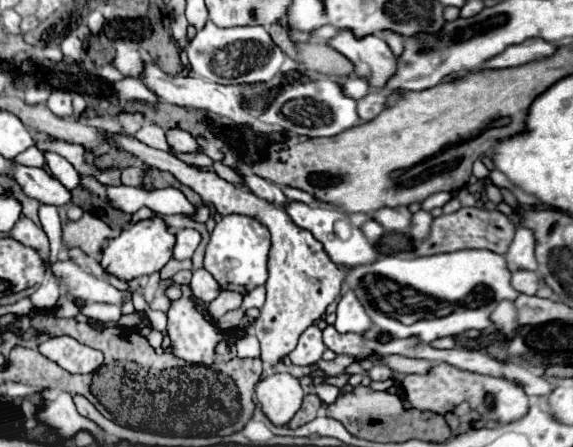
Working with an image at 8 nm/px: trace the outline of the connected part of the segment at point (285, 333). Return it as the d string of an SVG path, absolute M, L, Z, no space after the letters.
M111 135L111 137L117 141L119 149L133 153L139 161L143 161L159 171L169 171L171 175L175 175L183 185L187 185L195 193L199 193L205 203L211 203L219 215L233 215L233 213L247 215L247 217L257 219L261 225L265 225L269 229L271 251L269 251L269 265L267 265L269 279L265 285L267 301L261 307L261 315L255 321L253 329L261 343L263 363L275 365L279 359L289 355L295 349L301 333L309 325L313 325L341 293L341 287L345 281L345 269L341 269L339 265L329 261L329 255L325 253L323 245L307 229L297 229L297 225L293 225L293 221L289 221L289 215L283 209L267 203L265 199L259 199L249 189L227 183L215 171L203 171L195 165L183 163L173 153L147 147L147 145L139 143L135 137L123 137L123 135Z

